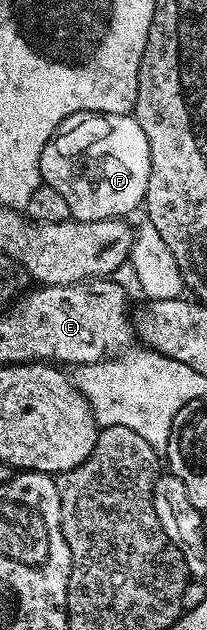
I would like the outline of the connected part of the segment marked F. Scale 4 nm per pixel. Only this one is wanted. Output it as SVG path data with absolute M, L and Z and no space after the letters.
M81 112L64 118L56 134L42 148L40 177L43 185L55 188L70 204L72 218L78 222L93 222L107 218L124 218L131 210L141 209L150 180L150 144L146 132L132 114L94 114Z

